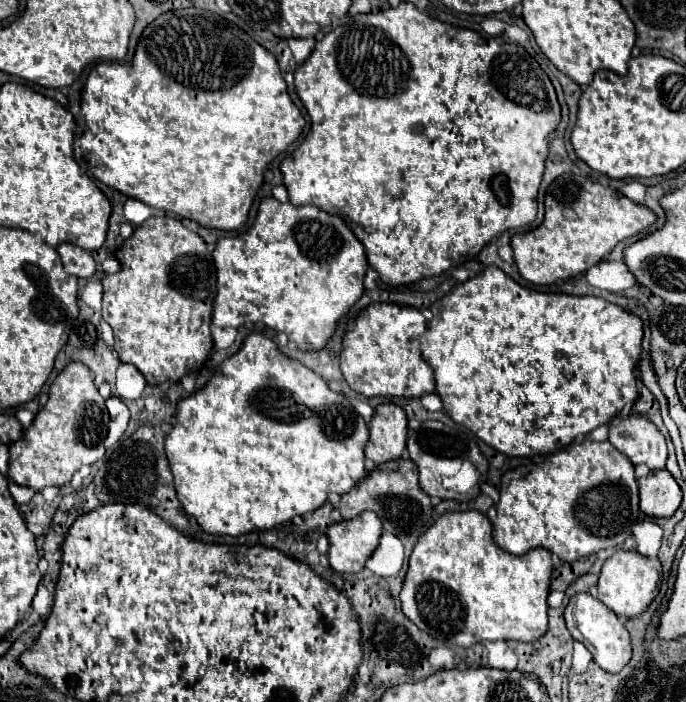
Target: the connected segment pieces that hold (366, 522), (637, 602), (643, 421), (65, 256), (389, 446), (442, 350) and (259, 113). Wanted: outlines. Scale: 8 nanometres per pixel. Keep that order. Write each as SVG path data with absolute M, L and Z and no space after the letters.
M362 512L352 520L328 528L330 566L340 574L356 574L366 568L366 556L374 552L382 536L382 522L374 512Z
M618 550L602 566L598 578L598 600L606 604L612 612L616 612L620 618L634 618L644 614L644 610L654 602L654 598L660 592L660 580L662 566L658 560L644 558L634 550Z
M622 416L610 424L608 440L634 464L646 464L650 470L666 468L666 440L646 416Z
M60 244L58 254L60 254L64 270L68 274L74 274L78 278L92 278L94 276L96 262L92 258L92 252L78 248L74 244Z
M380 404L370 420L370 442L366 446L366 458L374 464L400 460L408 440L406 412L396 404Z
M488 266L482 274L466 280L464 284L458 284L450 294L436 300L430 310L434 312L434 318L428 322L428 330L424 332L420 340L420 350L424 360L432 366L434 378L436 378L436 394L444 402L444 410L450 414L450 418L466 428L470 428L478 438L482 438L488 446L496 448L502 454L508 456L546 456L550 452L558 452L564 446L570 446L574 440L588 436L592 430L596 430L602 424L610 424L612 418L622 414L628 406L632 406L638 400L638 388L636 388L636 366L640 362L642 354L642 320L622 310L616 304L606 302L598 296L570 296L570 294L544 294L538 290L524 288L516 284L510 276L506 276L498 266Z
M182 8L182 10L174 10L168 14L162 14L160 18L156 18L142 34L134 60L128 62L100 62L92 68L84 92L82 92L82 112L84 112L84 134L76 140L74 152L76 152L76 160L90 170L90 174L94 178L98 178L100 182L104 182L106 186L142 200L144 204L152 206L152 208L160 208L166 212L174 212L180 214L182 218L194 220L204 228L218 228L218 230L238 230L246 224L248 220L248 212L254 204L254 198L260 190L260 186L264 184L264 172L268 170L270 162L282 154L294 140L298 140L298 136L302 134L306 120L302 116L302 112L294 106L294 102L288 96L286 90L286 82L280 74L278 62L276 58L262 48L256 40L252 40L242 28L238 28L234 22L214 14L214 12L206 12L206 10L198 10L198 8Z

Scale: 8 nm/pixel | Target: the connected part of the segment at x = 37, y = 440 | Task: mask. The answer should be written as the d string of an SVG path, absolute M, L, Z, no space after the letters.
M70 362L50 386L50 400L36 414L36 420L24 436L10 444L8 476L34 492L46 486L66 486L74 472L84 464L94 464L104 456L104 440L108 434L108 410L104 398L94 386L92 372L82 362Z

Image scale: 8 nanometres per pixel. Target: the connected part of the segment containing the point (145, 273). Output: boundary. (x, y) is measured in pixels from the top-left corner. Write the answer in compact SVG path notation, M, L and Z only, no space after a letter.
M154 216L134 230L116 252L116 258L122 264L120 272L106 274L102 280L102 318L114 332L118 358L134 364L150 386L180 382L184 376L198 372L214 348L210 324L216 296L216 268L204 240L186 228L178 216Z

